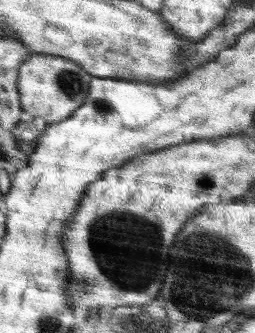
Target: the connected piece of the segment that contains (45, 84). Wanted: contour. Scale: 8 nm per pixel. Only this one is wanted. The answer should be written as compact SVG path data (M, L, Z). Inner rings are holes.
M30 53L30 57L20 66L18 81L16 81L18 103L22 106L22 113L25 114L24 118L40 117L47 124L55 124L56 122L66 120L86 103L92 79L94 77L76 61L57 55Z

